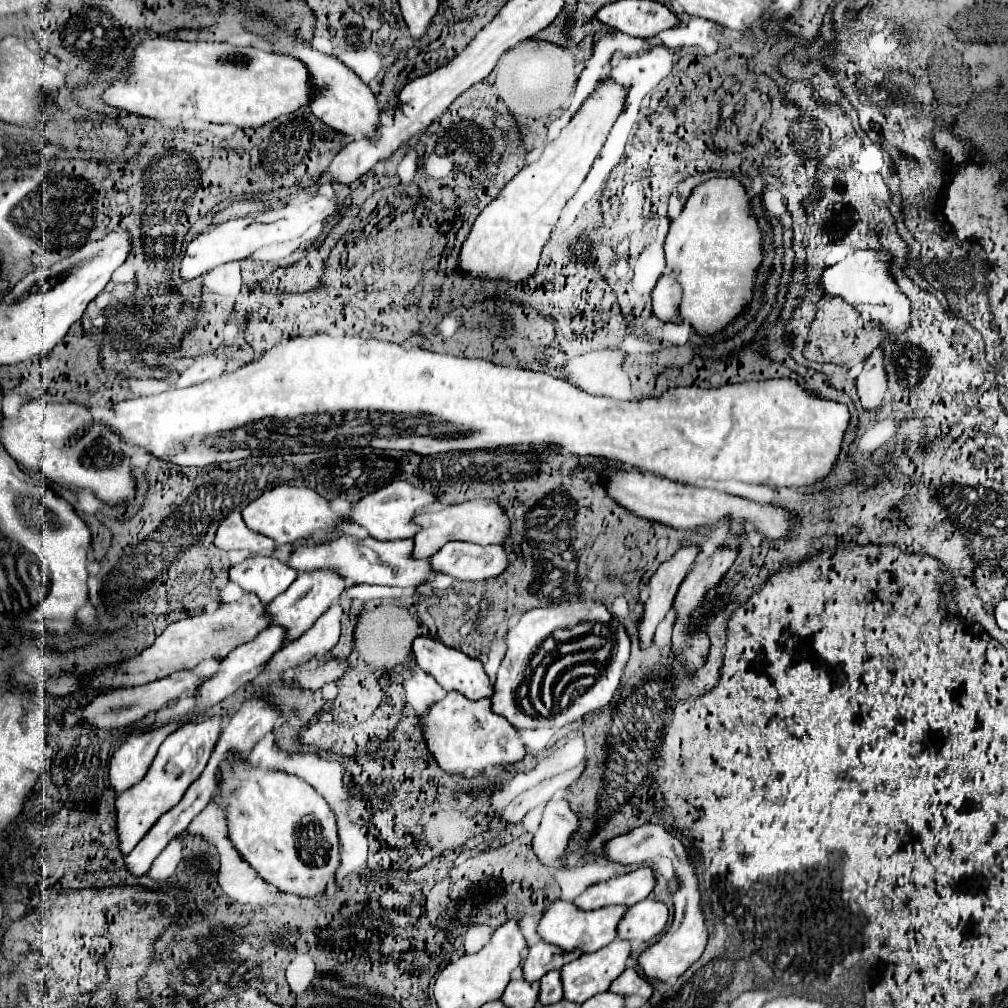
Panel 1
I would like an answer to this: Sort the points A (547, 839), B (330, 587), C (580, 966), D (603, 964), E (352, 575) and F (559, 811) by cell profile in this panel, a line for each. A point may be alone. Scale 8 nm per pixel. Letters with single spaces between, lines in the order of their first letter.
A F
B
C D
E

